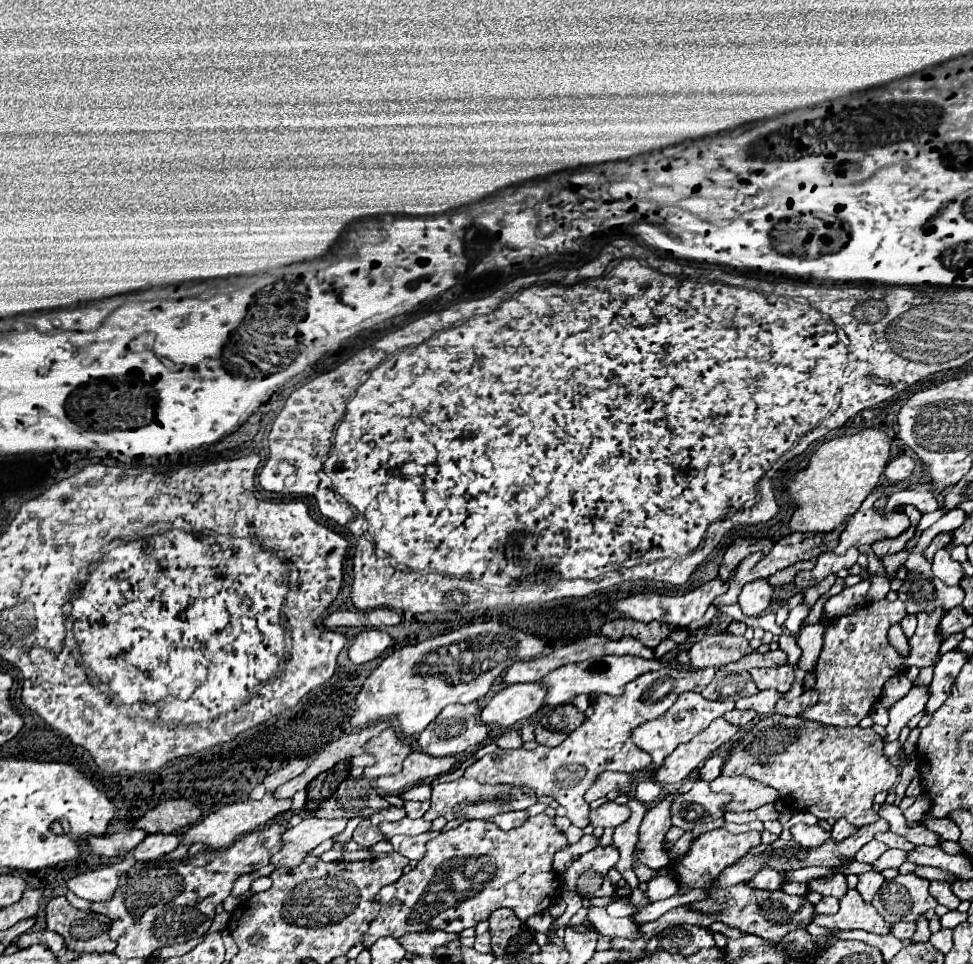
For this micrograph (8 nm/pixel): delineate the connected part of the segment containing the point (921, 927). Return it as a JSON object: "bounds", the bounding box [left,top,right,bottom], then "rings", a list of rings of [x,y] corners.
{"bounds":[912,915,930,941],"rings":[[[924,915],[918,917],[918,931],[912,937],[914,941],[928,941],[930,939],[930,929],[928,929],[928,919]]]}

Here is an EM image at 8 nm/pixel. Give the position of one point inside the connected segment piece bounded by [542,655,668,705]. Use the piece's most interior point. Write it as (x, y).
(609, 675)

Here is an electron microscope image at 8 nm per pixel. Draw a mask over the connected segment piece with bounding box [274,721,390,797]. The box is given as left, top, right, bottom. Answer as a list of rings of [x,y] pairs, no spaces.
[[[380,721],[380,723],[374,723],[370,727],[364,727],[364,729],[358,729],[356,733],[348,733],[336,741],[332,741],[330,745],[324,747],[324,751],[312,761],[312,765],[298,777],[294,777],[292,781],[286,781],[284,785],[280,785],[274,795],[278,797],[292,797],[296,791],[300,789],[306,789],[306,785],[320,773],[328,771],[330,767],[334,767],[338,761],[342,759],[350,759],[352,763],[356,763],[358,767],[366,767],[366,765],[372,765],[376,759],[372,755],[368,755],[364,751],[364,745],[380,735],[384,729],[390,727],[390,721]]]

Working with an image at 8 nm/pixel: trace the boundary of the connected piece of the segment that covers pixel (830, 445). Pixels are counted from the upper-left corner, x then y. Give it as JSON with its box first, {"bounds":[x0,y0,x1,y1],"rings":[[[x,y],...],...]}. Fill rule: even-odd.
{"bounds":[786,429,890,531],"rings":[[[864,429],[856,435],[846,435],[824,443],[812,455],[808,469],[798,471],[792,479],[786,481],[788,495],[798,505],[790,519],[792,531],[834,531],[860,509],[862,501],[878,485],[888,461],[890,441],[882,429]]]}

